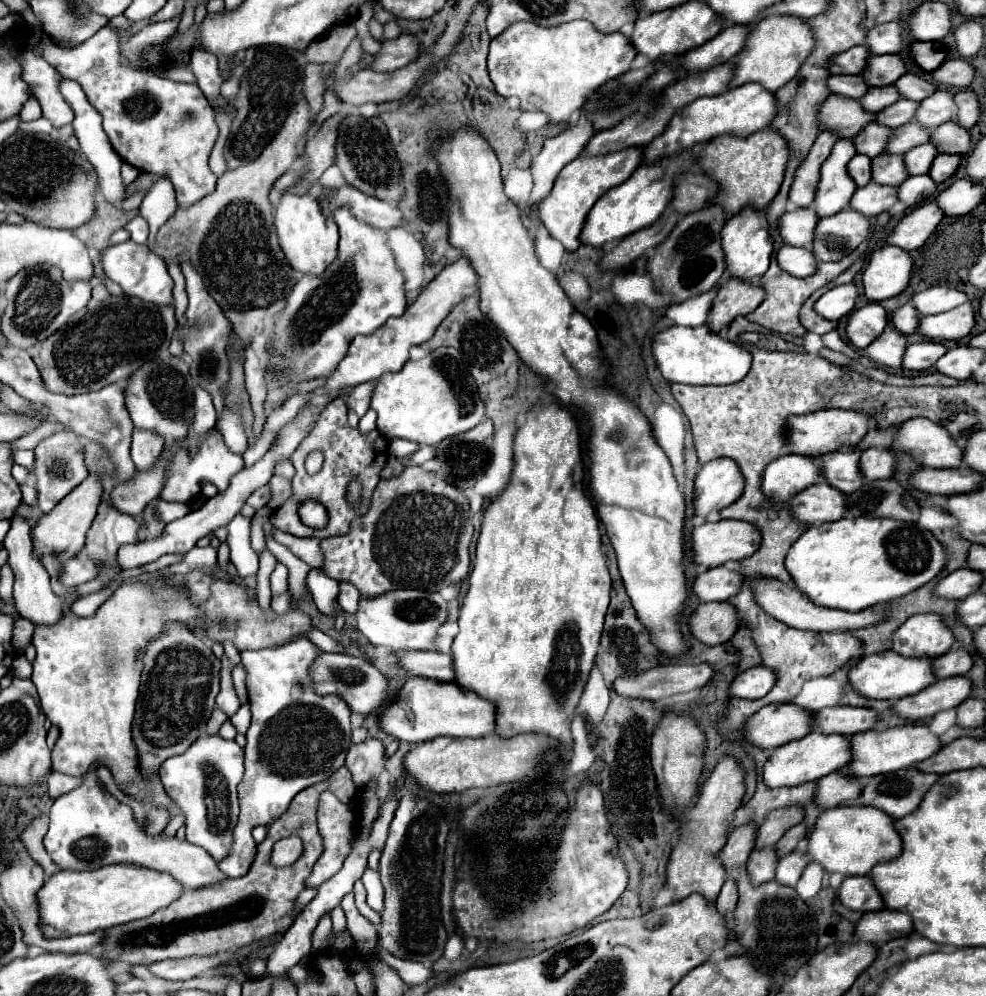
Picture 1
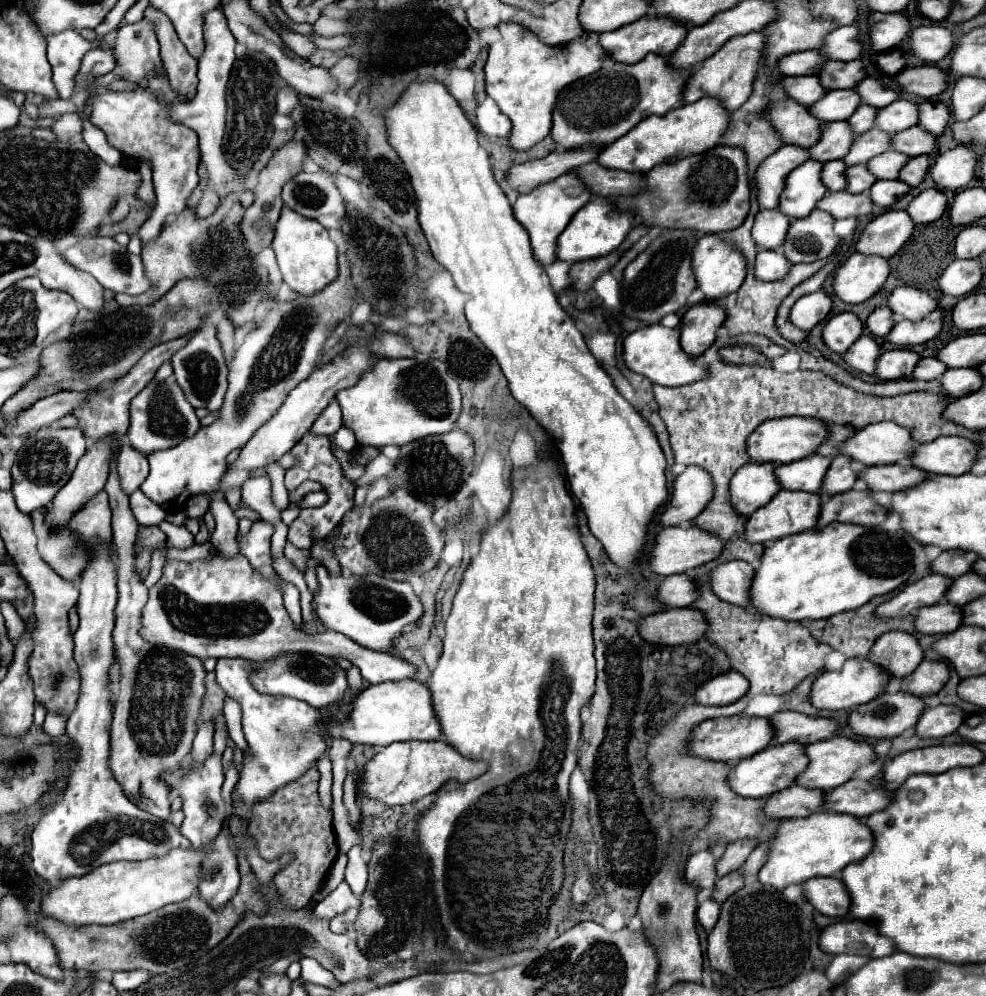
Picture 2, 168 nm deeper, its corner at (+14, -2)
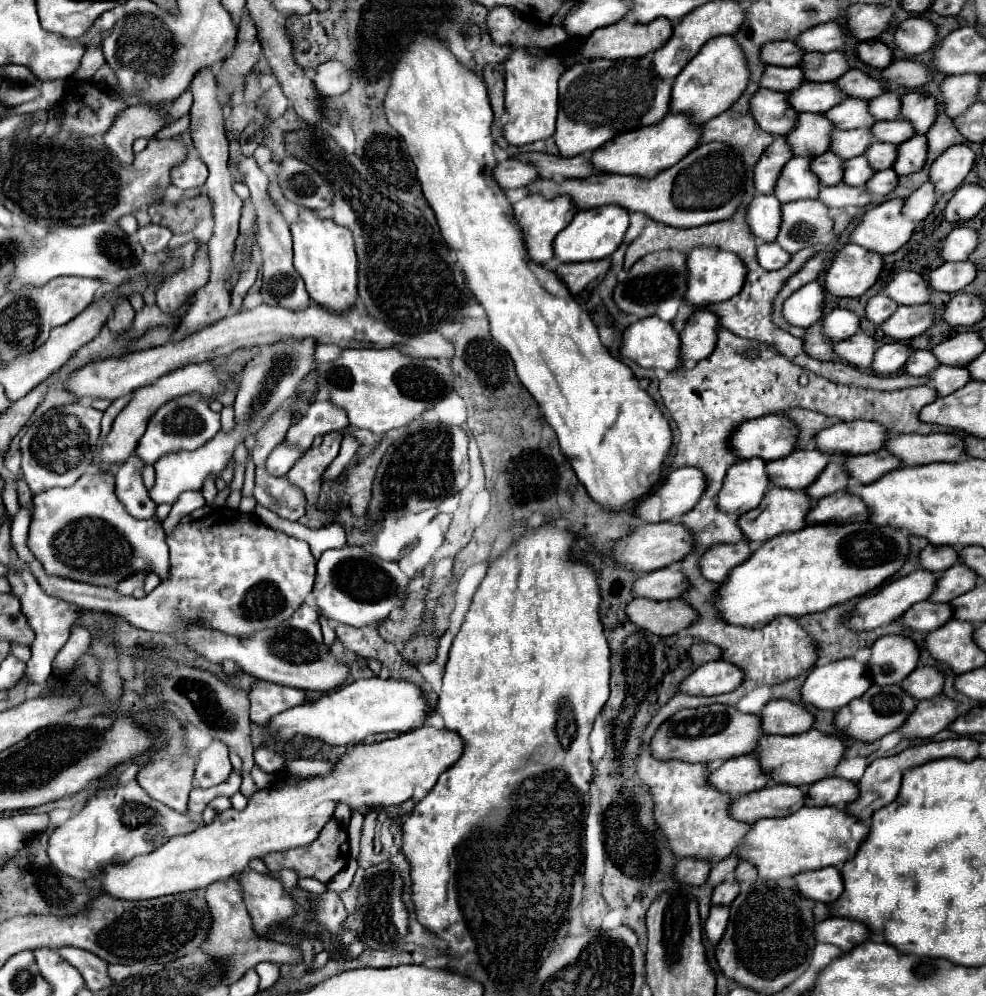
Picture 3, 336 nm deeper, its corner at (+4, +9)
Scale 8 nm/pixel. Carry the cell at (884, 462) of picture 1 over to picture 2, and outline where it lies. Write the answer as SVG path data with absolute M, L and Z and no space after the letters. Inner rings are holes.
M836 455L824 477L822 493L826 493L826 495L844 493L844 491L852 489L856 479L858 479L858 473L852 469L852 459L844 457L844 455Z

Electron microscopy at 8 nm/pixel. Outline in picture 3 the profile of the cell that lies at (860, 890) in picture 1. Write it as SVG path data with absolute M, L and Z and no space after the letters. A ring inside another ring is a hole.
M834 866L800 872L794 876L794 882L796 882L798 892L804 898L824 902L824 904L838 900L840 894L844 892L842 876L840 876L838 868L834 868Z

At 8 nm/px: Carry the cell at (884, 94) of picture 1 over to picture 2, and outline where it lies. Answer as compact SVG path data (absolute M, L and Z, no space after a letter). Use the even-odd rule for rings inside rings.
M856 89L828 91L820 101L812 105L812 115L820 121L846 121L860 107L860 95Z

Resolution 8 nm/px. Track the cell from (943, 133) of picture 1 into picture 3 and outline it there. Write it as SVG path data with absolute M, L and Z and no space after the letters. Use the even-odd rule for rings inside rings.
M902 118L874 122L870 132L874 134L874 138L878 142L888 142L888 144L896 144L896 146L914 136L914 128L910 126L910 122L906 122Z

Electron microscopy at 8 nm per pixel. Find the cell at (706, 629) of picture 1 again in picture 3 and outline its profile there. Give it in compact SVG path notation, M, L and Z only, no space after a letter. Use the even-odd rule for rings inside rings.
M634 598L626 606L626 618L644 630L650 630L658 636L672 636L680 630L688 628L696 618L696 612L682 600L666 600L656 602L648 598Z

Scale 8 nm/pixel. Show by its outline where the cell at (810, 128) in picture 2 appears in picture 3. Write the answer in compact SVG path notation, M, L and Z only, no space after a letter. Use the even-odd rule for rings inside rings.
M760 88L754 98L750 98L750 114L764 130L776 136L784 136L794 128L798 112L790 108L786 92L774 92Z

